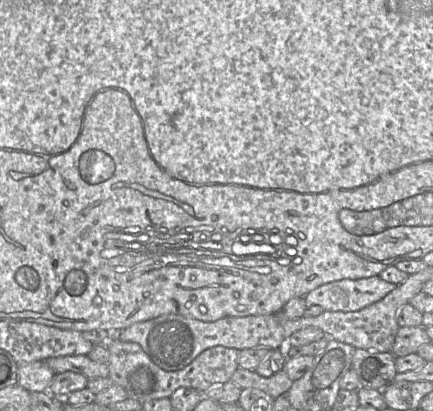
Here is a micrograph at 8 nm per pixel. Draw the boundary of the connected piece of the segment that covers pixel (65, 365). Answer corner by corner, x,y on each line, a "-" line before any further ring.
72,355
48,358
47,365
55,374
72,371
84,375
88,379
109,376
108,364
91,360
87,355

